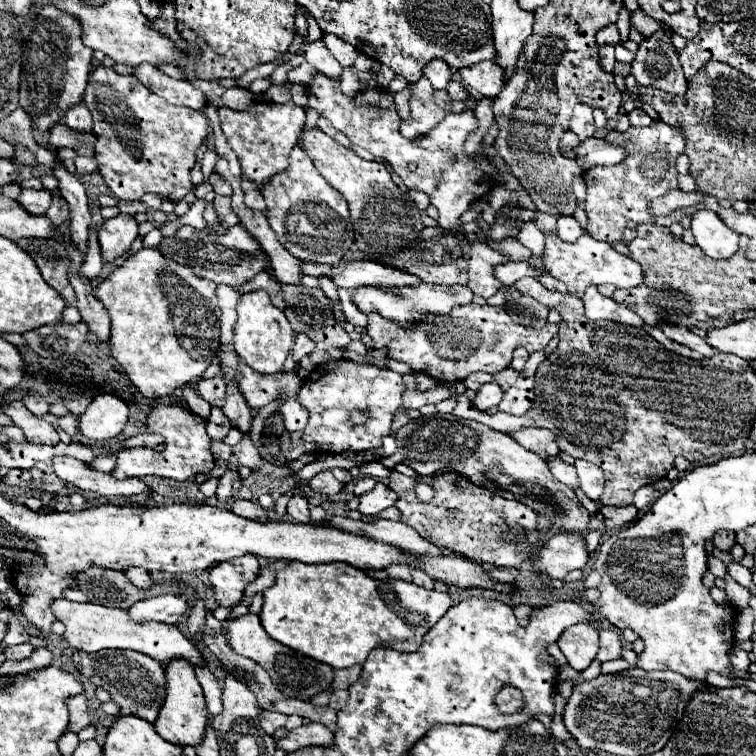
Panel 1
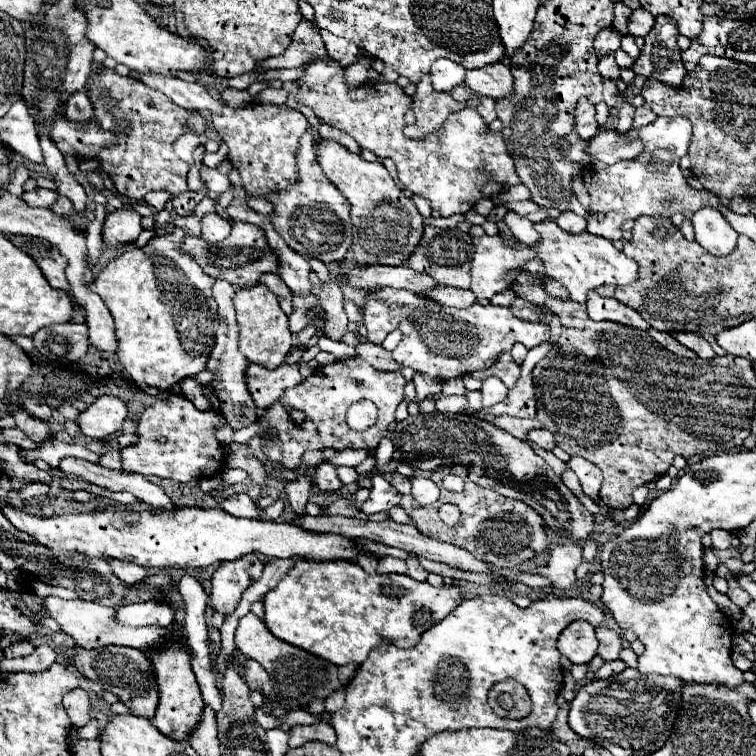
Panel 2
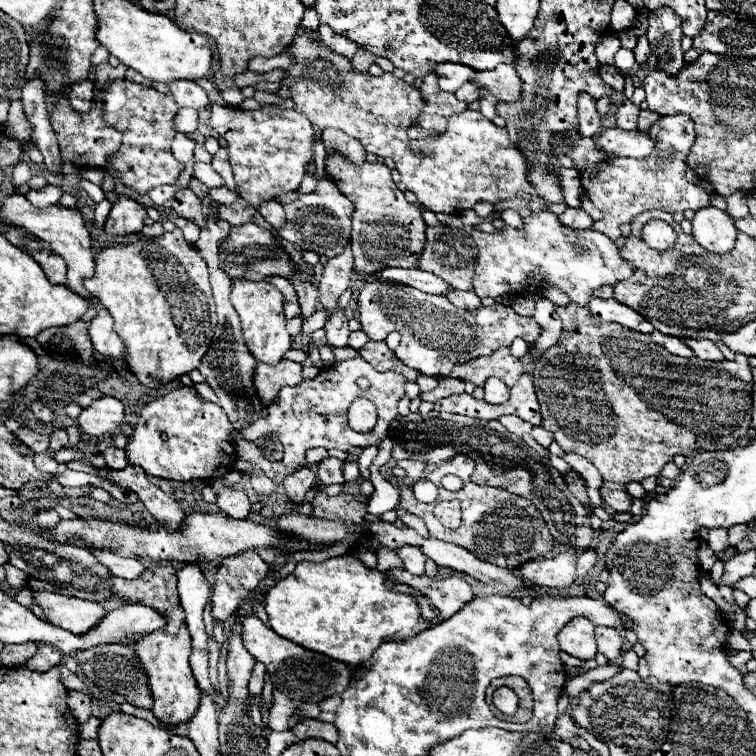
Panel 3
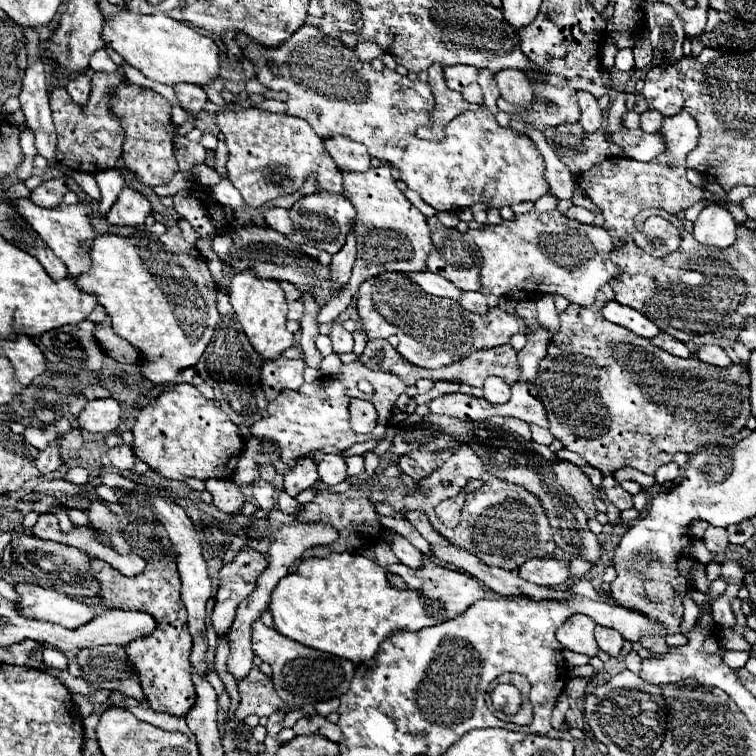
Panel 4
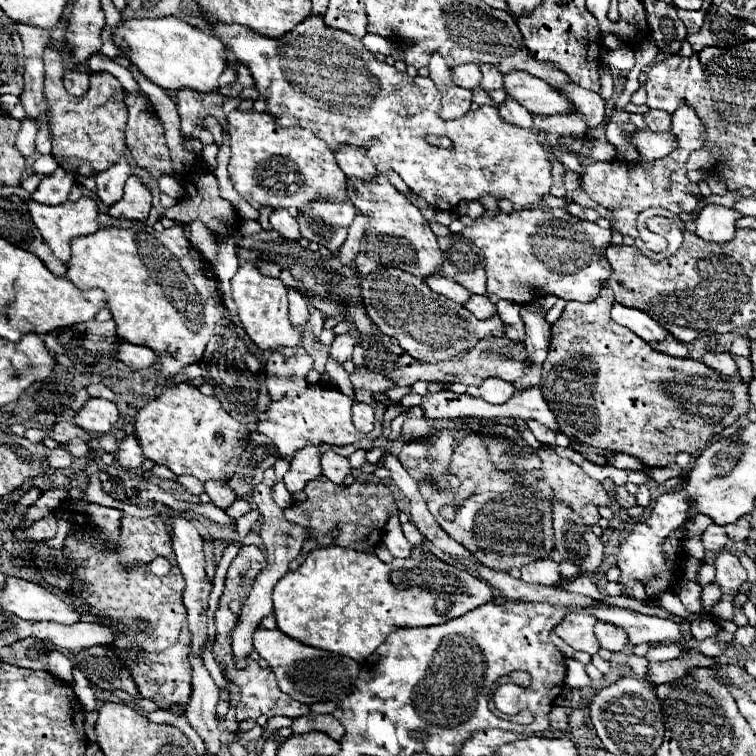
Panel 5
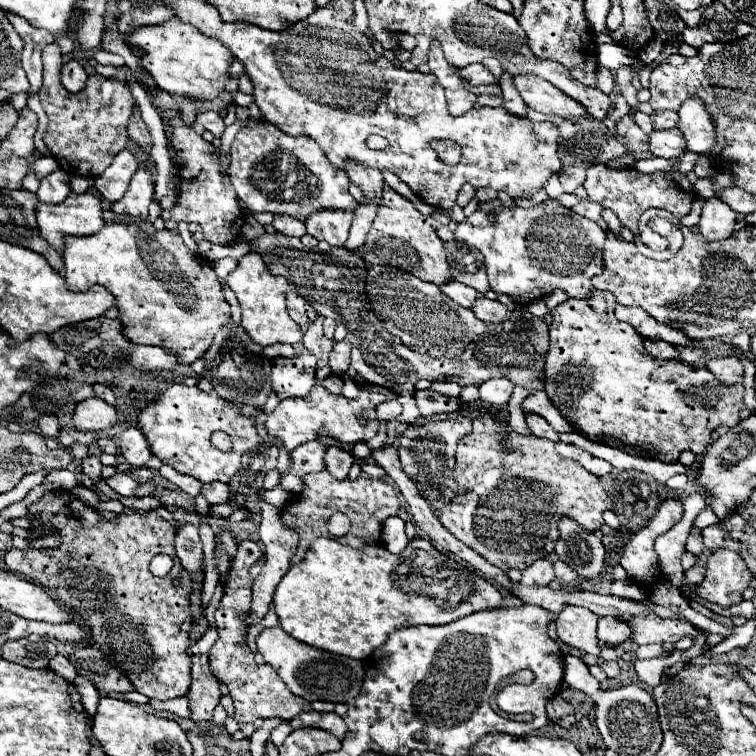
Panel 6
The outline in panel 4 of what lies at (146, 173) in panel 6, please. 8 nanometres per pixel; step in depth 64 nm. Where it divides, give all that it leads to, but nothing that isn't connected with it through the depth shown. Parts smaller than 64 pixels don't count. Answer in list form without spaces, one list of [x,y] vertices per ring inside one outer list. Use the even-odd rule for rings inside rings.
[[[126,186],[118,200],[114,202],[112,210],[108,212],[108,222],[110,224],[130,224],[130,226],[140,226],[144,224],[146,216],[150,214],[150,202],[144,194],[138,190]]]

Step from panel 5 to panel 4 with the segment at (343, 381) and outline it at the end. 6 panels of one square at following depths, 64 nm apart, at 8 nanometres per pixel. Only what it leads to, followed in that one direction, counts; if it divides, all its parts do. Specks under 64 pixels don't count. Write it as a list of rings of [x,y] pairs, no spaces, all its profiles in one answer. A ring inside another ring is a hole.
[[[334,353],[325,357],[320,365],[319,370],[323,375],[325,374],[325,376],[335,376],[339,374],[342,361],[336,354],[333,354]]]

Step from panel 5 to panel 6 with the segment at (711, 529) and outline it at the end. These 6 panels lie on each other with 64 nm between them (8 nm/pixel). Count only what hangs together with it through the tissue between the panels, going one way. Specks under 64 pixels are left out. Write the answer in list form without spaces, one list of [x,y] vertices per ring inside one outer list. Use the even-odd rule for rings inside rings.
[[[712,524],[708,528],[702,530],[702,536],[704,536],[704,546],[708,550],[718,550],[724,546],[724,540],[728,538],[728,534],[722,530],[722,526],[718,524]]]

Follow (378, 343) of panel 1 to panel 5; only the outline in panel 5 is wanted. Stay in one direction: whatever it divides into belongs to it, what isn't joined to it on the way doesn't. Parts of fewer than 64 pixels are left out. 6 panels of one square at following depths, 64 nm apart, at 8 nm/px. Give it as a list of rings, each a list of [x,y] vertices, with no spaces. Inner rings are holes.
[[[378,268],[362,280],[362,298],[368,316],[378,324],[380,332],[394,336],[398,344],[416,360],[440,362],[464,356],[484,336],[504,336],[500,316],[478,320],[462,304],[432,292],[422,278],[398,268]]]

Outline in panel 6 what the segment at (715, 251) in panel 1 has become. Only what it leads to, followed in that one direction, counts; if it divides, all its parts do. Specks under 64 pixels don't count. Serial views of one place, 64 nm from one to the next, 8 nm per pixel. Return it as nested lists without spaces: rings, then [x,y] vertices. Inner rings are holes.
[[[712,196],[704,200],[704,208],[700,214],[700,234],[706,240],[726,240],[732,236],[736,226],[736,212],[720,198]]]

